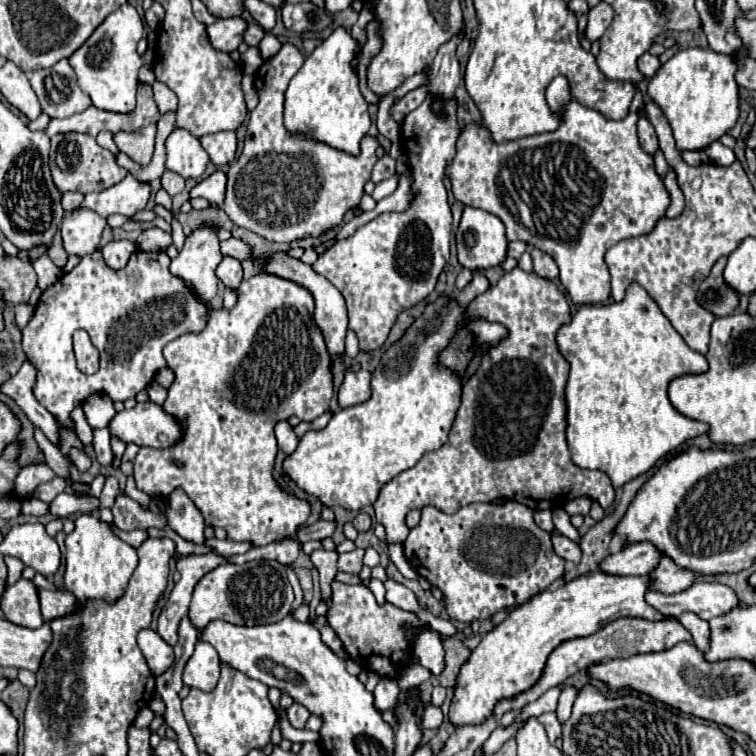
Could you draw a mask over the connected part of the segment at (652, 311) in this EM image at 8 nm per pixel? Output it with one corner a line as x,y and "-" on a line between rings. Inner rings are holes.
631,282
625,298
613,304
585,304
581,306
569,324
563,324
557,332
557,346
565,360
571,364
569,380
565,386
567,402
567,444
571,458
577,466
589,470
601,470
609,474
615,488
647,472
661,456
679,444
705,434
709,426
705,422
691,420
677,412
667,398
667,384
681,374
705,372
707,360
703,354
691,350
681,334
673,328
669,318
661,312
657,302

